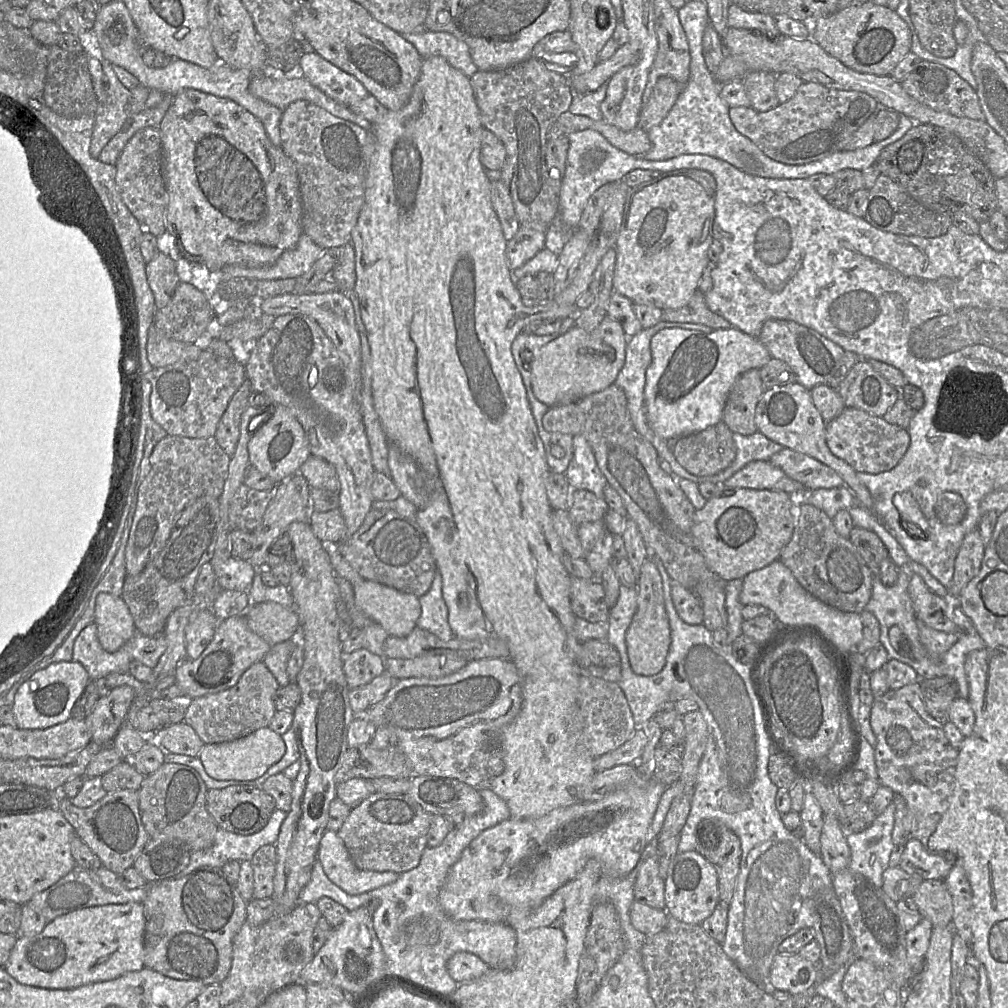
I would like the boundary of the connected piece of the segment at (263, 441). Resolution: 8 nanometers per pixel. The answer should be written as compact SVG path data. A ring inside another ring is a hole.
M281 404L272 407L270 418L252 435L248 443L248 452L250 464L277 483L297 473L311 456L301 424L292 411Z

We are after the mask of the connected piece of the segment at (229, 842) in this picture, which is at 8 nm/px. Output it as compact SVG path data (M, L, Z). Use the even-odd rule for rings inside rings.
M276 808L262 830L246 836L218 828L213 844L207 849L193 852L190 863L181 873L190 875L204 866L222 870L224 864L231 860L251 861L260 847L276 844L286 816L287 813Z

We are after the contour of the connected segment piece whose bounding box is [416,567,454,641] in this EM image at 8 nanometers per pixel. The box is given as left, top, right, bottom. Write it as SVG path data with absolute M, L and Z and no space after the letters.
M437 570L430 589L419 597L421 613L416 627L429 631L443 641L454 638L448 623L448 609L442 597L442 576Z

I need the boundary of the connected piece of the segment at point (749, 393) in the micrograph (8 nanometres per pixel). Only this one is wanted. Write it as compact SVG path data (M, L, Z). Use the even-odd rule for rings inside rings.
M759 369L742 373L730 390L723 411L723 423L732 432L742 435L758 431L755 423L756 406L766 390Z

